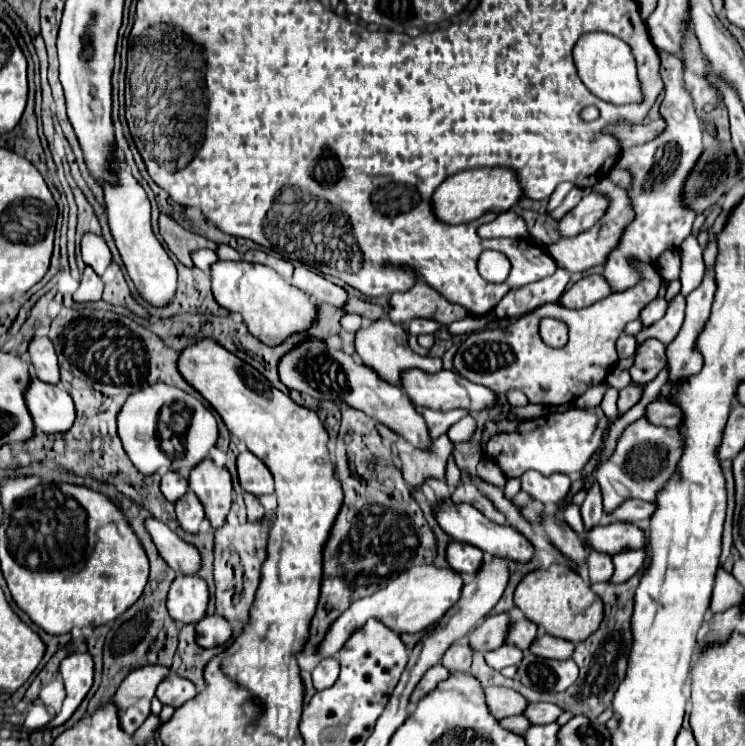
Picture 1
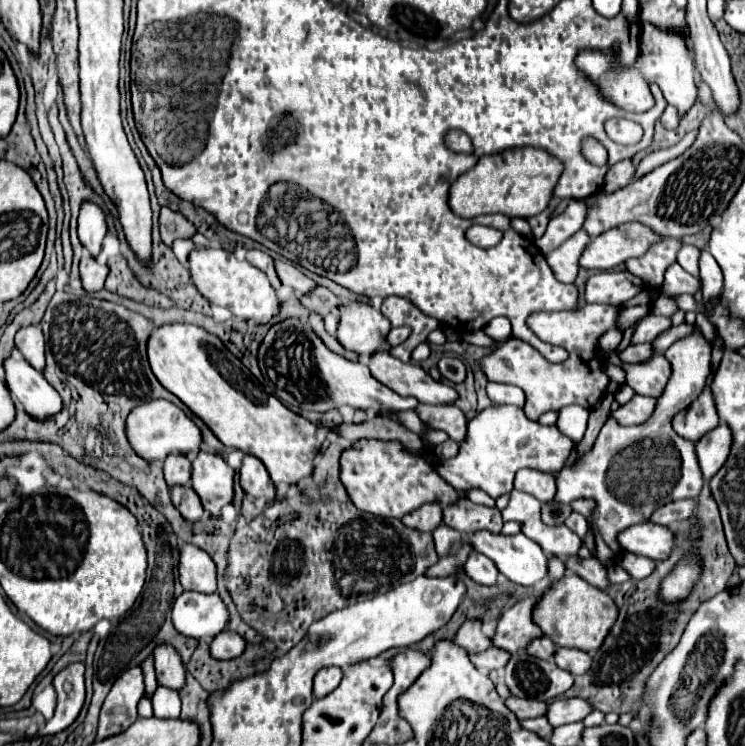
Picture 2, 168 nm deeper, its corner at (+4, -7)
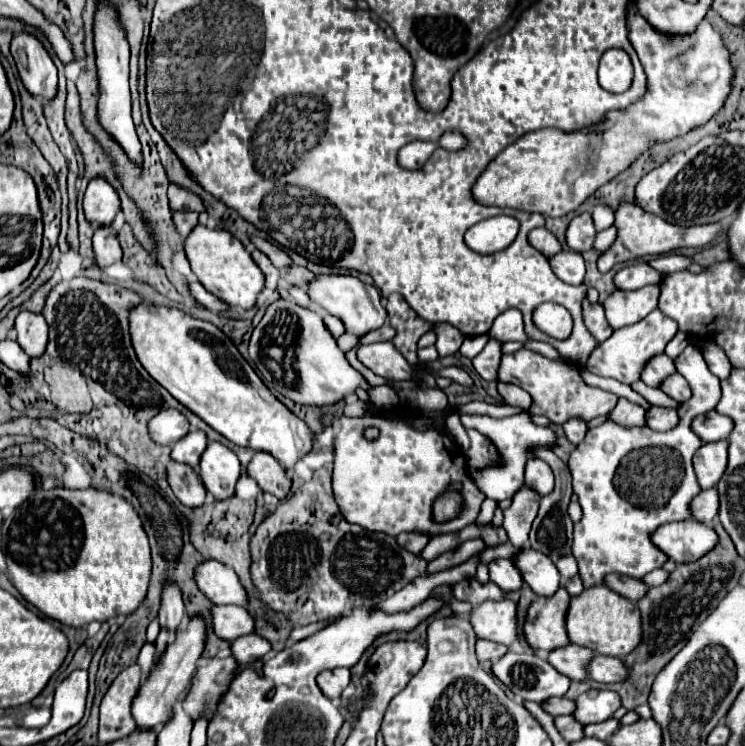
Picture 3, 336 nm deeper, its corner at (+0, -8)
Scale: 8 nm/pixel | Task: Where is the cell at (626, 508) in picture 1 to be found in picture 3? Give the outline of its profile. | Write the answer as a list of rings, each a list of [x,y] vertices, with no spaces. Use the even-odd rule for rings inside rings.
[[[716,488],[710,490],[702,490],[690,504],[690,514],[692,520],[710,526],[718,514],[718,494]]]

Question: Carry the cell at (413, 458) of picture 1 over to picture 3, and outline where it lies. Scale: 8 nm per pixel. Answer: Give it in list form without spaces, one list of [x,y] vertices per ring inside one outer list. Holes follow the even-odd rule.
[[[404,532],[398,536],[400,546],[408,546],[408,550],[412,550],[412,552],[422,552],[424,546],[428,544],[428,540],[430,540],[430,536],[422,534],[422,532]]]

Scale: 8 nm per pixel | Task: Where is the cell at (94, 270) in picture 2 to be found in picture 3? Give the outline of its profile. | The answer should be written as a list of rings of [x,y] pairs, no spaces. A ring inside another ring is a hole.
[[[100,226],[94,232],[92,238],[92,248],[94,248],[94,260],[98,268],[106,268],[118,260],[122,260],[122,250],[118,244],[118,238],[110,234],[108,226]]]

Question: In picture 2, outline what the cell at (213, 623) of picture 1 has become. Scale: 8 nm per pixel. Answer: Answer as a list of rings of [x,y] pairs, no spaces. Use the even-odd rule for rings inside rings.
[[[232,631],[218,633],[210,645],[210,653],[216,659],[236,659],[244,653],[244,649],[246,649],[246,639]]]

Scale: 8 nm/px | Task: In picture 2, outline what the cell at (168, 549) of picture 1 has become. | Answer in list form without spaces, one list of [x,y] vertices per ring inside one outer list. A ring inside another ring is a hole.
[[[196,545],[180,547],[180,583],[186,591],[214,593],[216,591],[216,565],[208,553]]]

